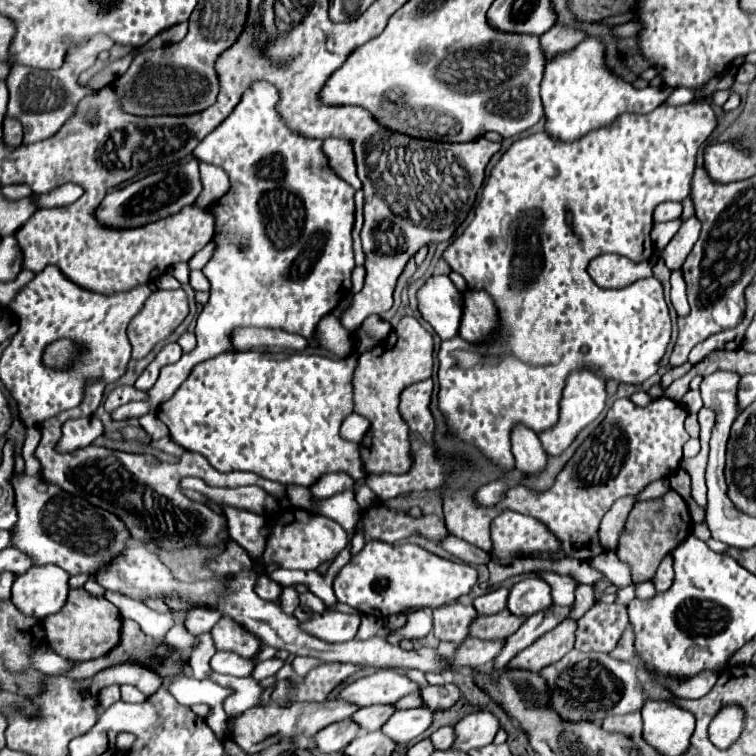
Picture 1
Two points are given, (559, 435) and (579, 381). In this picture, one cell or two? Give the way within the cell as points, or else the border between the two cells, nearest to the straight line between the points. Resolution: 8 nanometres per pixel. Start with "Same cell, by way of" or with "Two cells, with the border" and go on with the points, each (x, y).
Same cell, by way of (563, 431)

